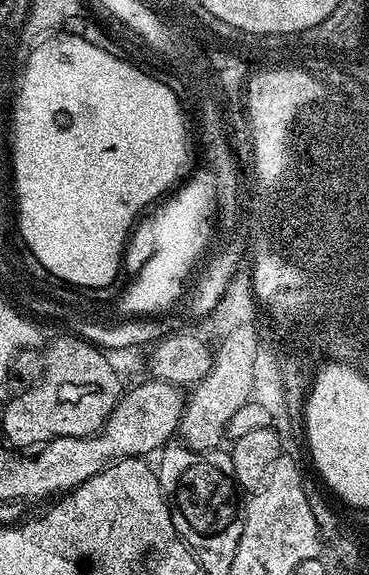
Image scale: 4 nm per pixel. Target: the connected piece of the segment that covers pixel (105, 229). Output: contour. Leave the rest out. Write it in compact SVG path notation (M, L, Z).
M49 40L46 48L38 49L30 59L30 72L24 76L24 87L16 106L18 118L18 138L16 140L16 186L22 199L24 239L30 240L41 260L50 263L63 278L80 282L104 282L112 274L113 264L118 264L122 236L126 236L126 224L134 212L146 212L150 196L162 192L166 184L177 184L180 180L180 166L184 166L184 142L188 139L184 126L184 114L176 94L163 82L154 84L146 72L141 72L134 64L121 60L120 55L98 51L96 46L80 46L79 40Z

